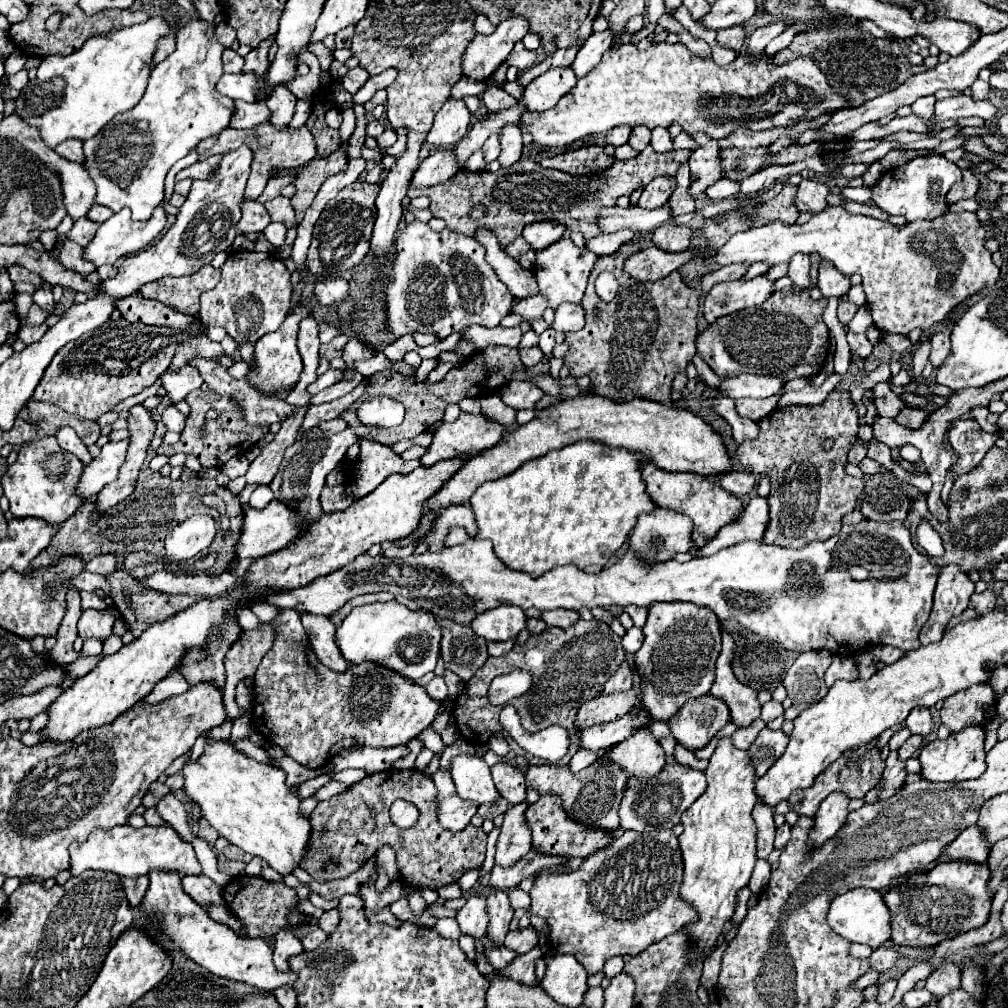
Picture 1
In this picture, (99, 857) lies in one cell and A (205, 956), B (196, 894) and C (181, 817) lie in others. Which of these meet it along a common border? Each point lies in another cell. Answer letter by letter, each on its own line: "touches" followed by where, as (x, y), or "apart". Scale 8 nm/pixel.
A: touches (166, 870)
B: touches (192, 874)
C: touches (177, 832)

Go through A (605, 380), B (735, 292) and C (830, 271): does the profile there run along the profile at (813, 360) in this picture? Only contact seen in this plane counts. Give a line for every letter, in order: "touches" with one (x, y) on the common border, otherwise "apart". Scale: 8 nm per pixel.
A: touches (695, 343)
B: touches (743, 308)
C: touches (822, 295)

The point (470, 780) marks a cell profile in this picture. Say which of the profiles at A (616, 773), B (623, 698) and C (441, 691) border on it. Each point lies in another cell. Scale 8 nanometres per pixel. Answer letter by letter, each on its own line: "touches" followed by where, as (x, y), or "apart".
A: touches (485, 762)
B: apart
C: apart

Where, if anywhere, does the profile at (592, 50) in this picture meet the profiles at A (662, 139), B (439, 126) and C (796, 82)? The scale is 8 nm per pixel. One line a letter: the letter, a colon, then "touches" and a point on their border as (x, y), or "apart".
A: apart
B: apart
C: touches (595, 64)

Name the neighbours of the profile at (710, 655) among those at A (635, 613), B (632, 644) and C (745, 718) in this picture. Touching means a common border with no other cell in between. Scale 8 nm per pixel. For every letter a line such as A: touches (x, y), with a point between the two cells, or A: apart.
A: touches (646, 617)
B: touches (642, 641)
C: touches (716, 660)

